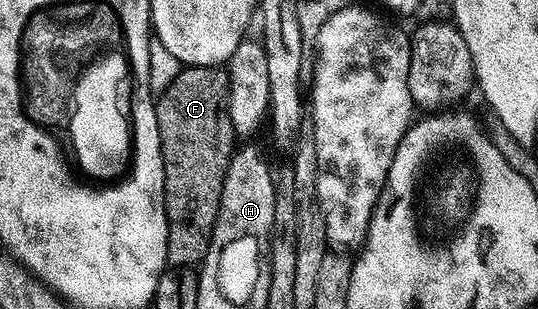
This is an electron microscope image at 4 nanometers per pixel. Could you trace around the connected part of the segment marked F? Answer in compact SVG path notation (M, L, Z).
M181 67L178 78L155 97L164 163L164 209L168 219L168 263L177 268L203 261L214 234L222 186L238 144L230 122L230 82L223 67Z

